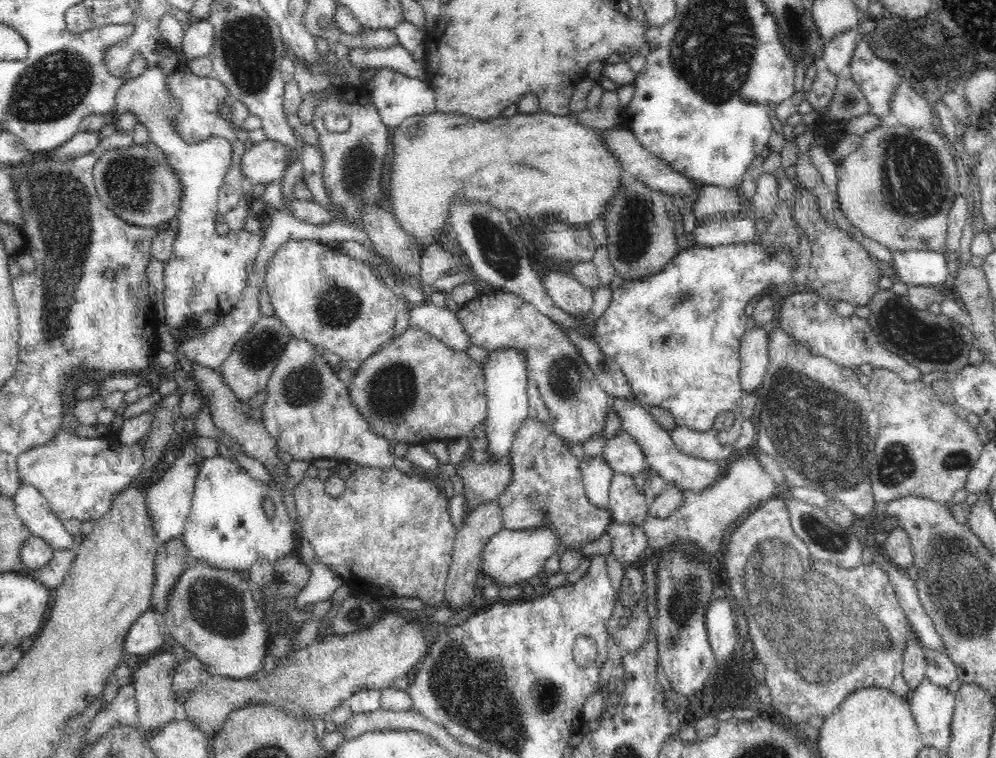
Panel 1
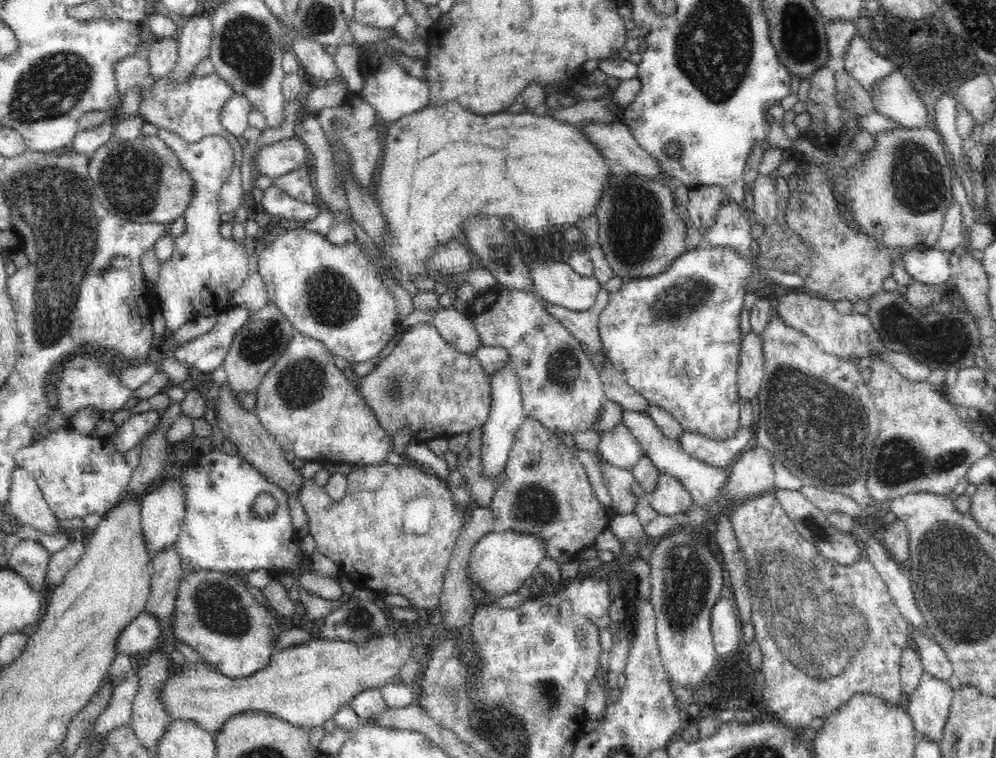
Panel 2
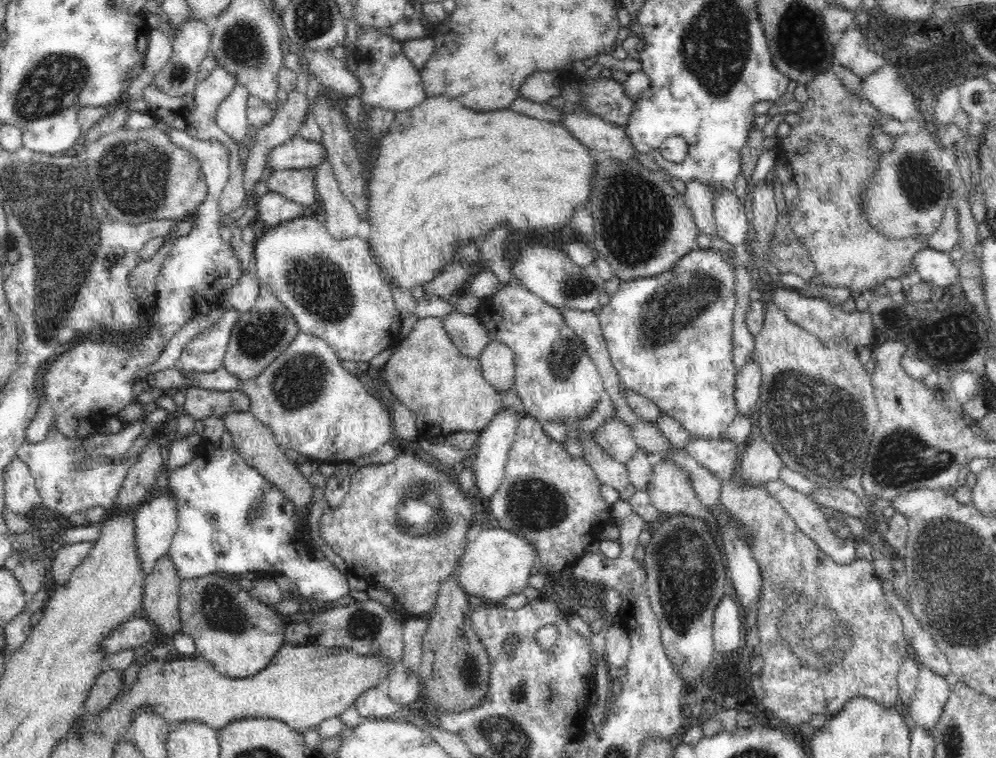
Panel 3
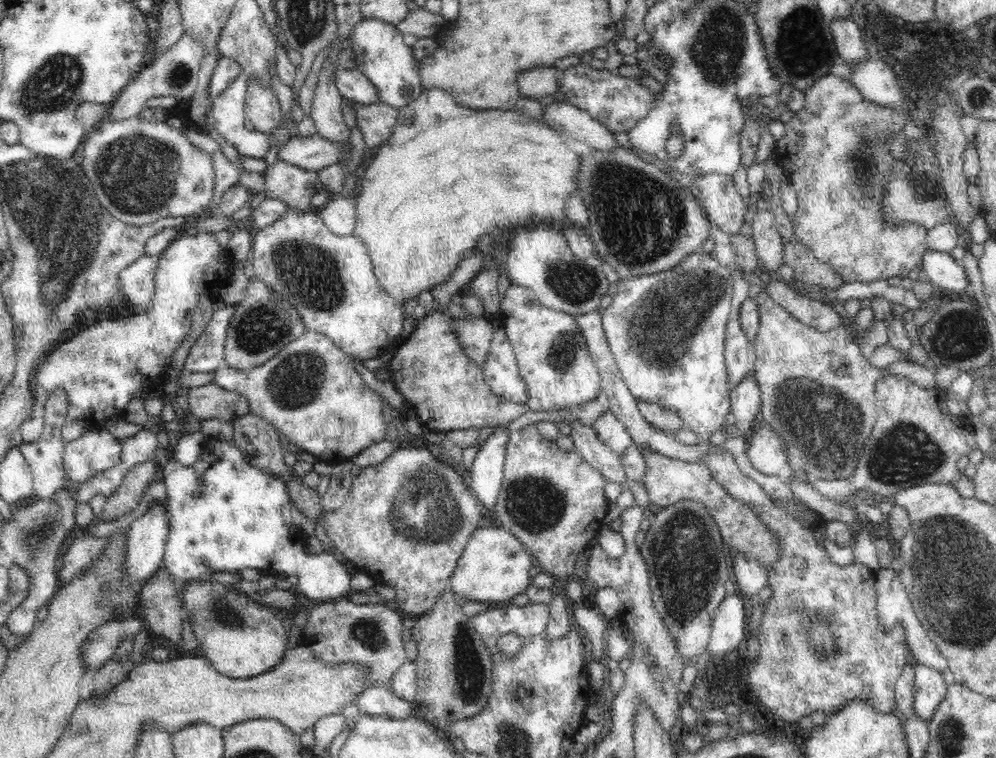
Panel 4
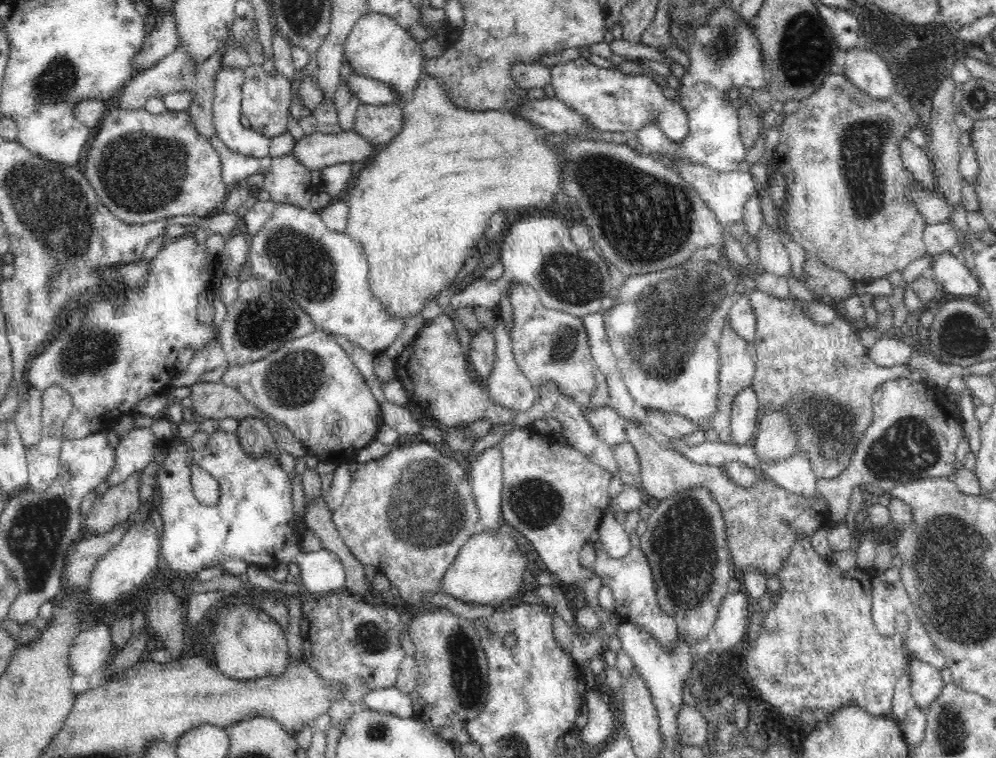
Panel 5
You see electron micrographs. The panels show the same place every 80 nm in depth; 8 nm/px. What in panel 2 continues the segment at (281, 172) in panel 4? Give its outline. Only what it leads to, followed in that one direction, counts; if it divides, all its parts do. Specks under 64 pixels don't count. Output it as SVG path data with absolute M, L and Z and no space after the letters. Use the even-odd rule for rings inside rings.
M302 167L289 174L280 176L273 181L273 185L295 200L305 203L316 202L316 188L312 183L313 172L310 168Z

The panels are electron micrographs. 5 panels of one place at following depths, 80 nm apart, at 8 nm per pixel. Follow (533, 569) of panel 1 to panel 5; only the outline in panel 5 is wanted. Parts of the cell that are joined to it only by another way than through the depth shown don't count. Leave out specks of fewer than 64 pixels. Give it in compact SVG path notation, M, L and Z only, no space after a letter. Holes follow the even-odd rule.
M481 530L474 533L464 546L461 546L460 552L444 572L441 586L444 586L444 590L450 596L460 598L465 603L476 602L480 605L493 606L495 603L500 604L503 600L510 599L522 589L526 566L528 558L524 557L524 553L520 553L516 541L508 536L496 538Z

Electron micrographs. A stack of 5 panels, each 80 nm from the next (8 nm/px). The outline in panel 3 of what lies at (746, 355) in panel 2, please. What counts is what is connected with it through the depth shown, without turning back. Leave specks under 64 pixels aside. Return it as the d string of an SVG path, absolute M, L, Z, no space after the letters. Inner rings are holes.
M756 356L747 362L742 369L737 372L735 380L734 396L738 414L751 416L756 411L756 406L760 400L759 390L761 387L760 368L756 364Z

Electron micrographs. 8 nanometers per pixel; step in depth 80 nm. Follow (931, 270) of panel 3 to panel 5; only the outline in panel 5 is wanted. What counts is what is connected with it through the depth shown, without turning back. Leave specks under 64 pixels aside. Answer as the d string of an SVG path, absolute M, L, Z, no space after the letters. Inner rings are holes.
M950 253L932 255L933 280L942 284L948 294L954 296L976 296L980 282L974 271L968 269L960 259Z

